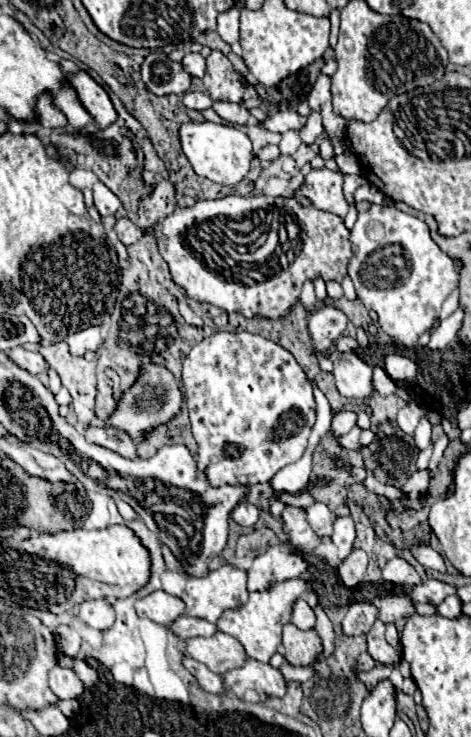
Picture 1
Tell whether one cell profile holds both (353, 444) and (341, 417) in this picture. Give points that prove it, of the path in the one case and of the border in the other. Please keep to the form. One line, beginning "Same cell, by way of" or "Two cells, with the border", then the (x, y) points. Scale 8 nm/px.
Two cells, with the border (339, 438), (349, 433), (350, 430), (356, 424)

